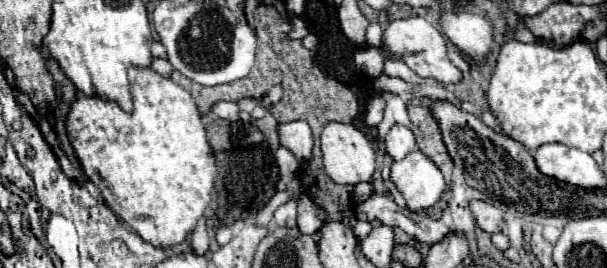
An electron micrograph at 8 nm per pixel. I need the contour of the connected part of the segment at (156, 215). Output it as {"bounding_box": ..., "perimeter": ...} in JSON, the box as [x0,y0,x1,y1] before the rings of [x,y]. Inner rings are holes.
{"bounding_box":[67,68,217,248],"perimeter":[[[129,68],[129,78],[133,86],[131,114],[121,110],[115,102],[81,96],[71,106],[67,134],[71,144],[75,144],[75,154],[87,178],[99,188],[105,204],[115,212],[115,216],[127,222],[145,242],[157,248],[167,248],[185,242],[187,234],[197,226],[211,202],[217,166],[205,136],[201,114],[191,94],[151,68]]]}

